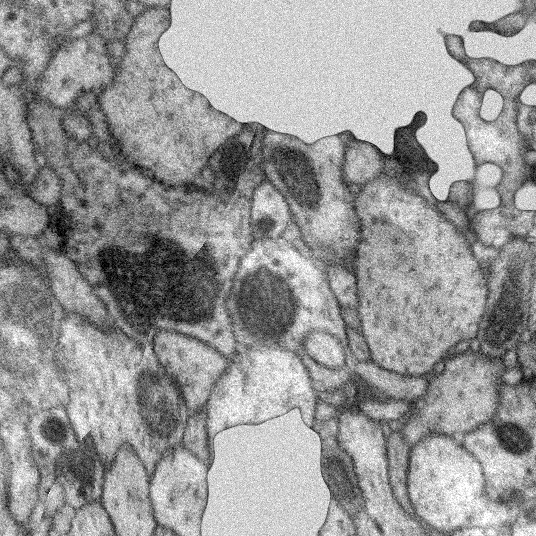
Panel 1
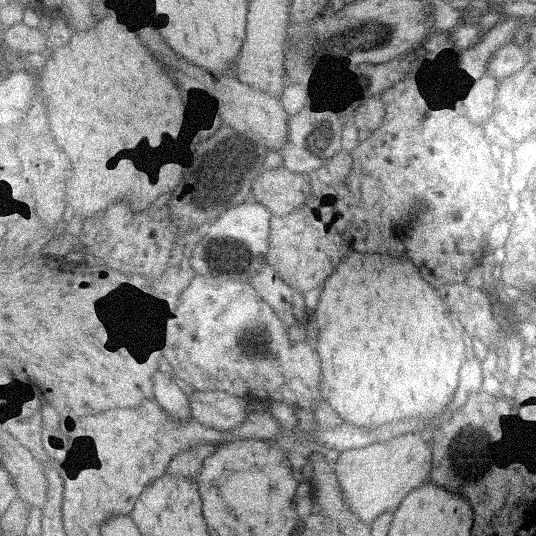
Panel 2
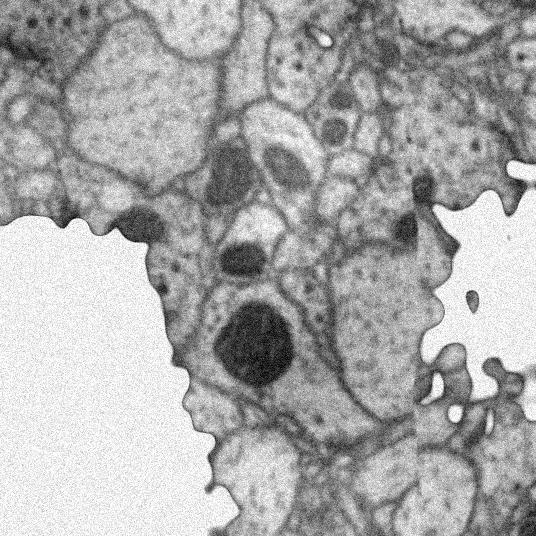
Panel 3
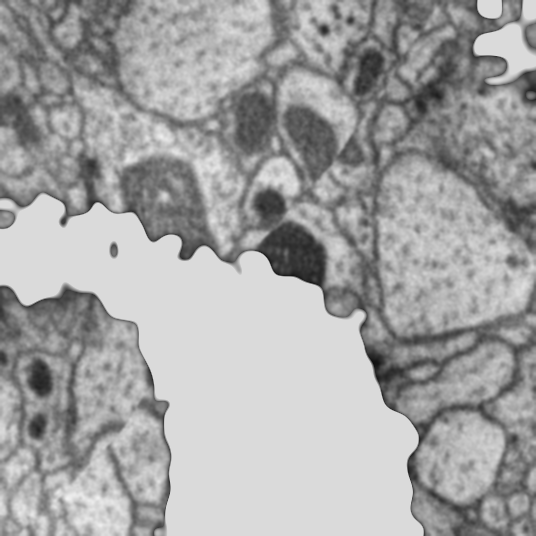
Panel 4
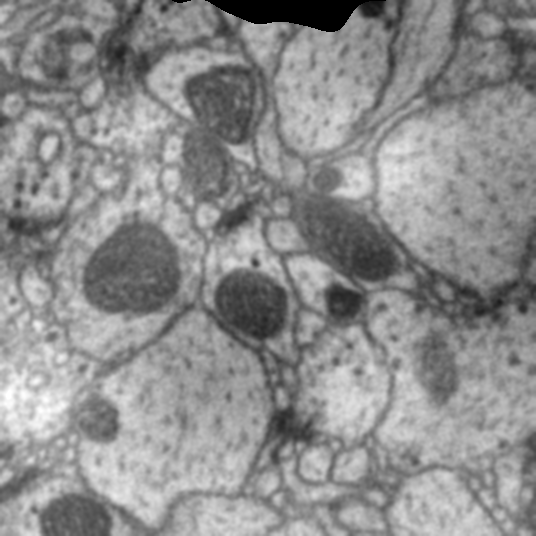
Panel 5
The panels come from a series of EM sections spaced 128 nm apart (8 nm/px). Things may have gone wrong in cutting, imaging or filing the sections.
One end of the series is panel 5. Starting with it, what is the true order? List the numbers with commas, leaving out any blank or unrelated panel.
5, 2, 3, 4, 1

